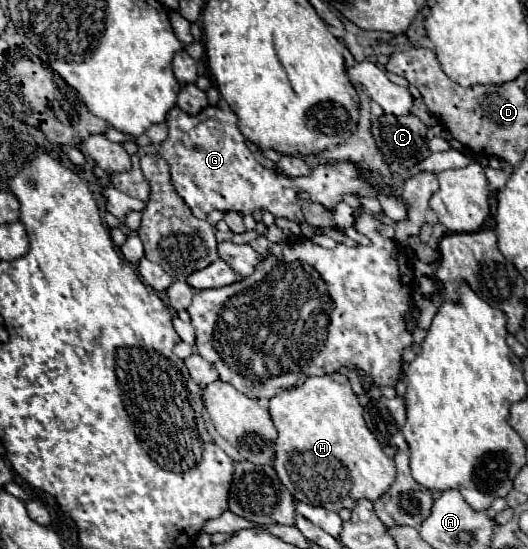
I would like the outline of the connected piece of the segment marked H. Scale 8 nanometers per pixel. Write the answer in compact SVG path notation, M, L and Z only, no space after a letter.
M342 373L308 377L302 385L274 395L270 399L270 417L278 429L278 439L274 443L276 456L273 467L276 467L282 485L292 491L296 501L318 505L330 511L340 511L342 507L352 509L358 499L376 501L394 483L394 461L384 455L380 443L368 431L362 417L362 405L358 403L350 381Z

